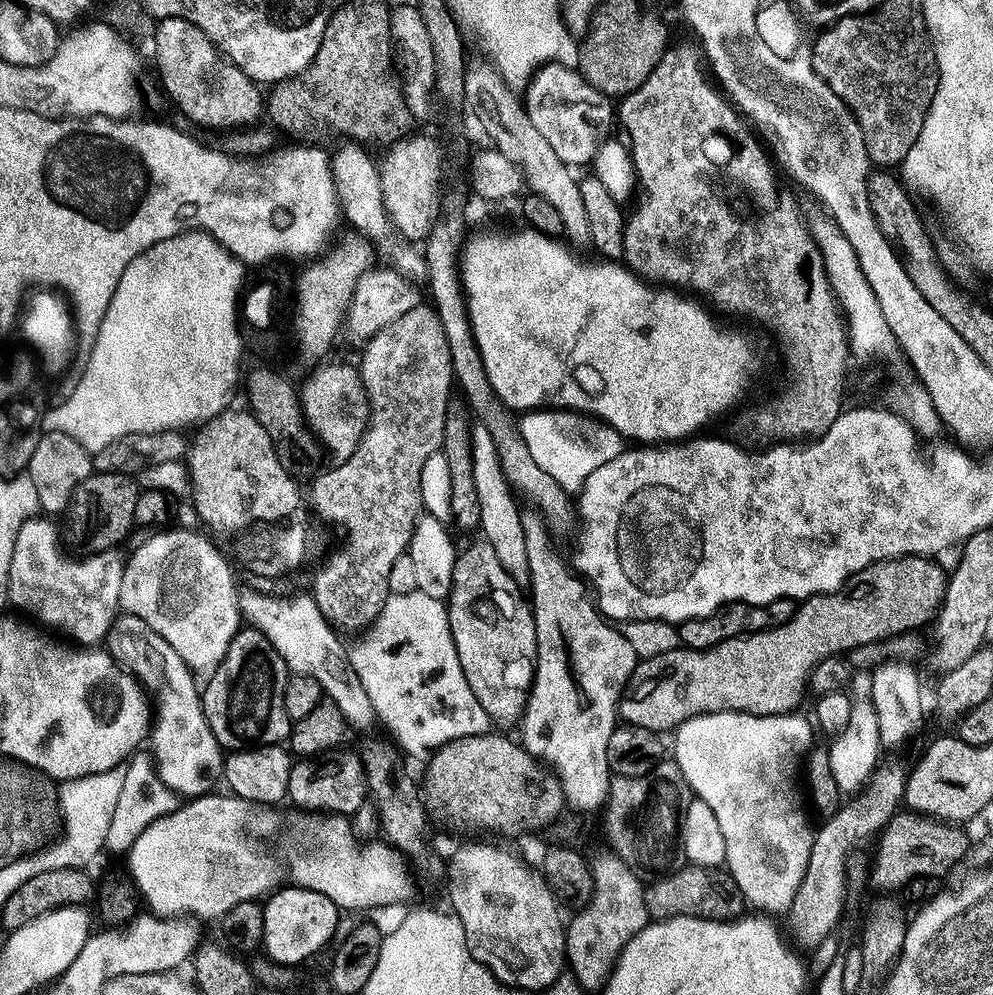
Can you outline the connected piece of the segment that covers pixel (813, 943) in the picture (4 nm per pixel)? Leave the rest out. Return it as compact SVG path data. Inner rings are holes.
M880 762L873 770L871 779L862 788L864 796L853 795L832 816L823 821L824 825L812 837L812 849L802 882L788 908L786 919L792 927L792 934L805 950L818 946L828 935L834 932L840 914L846 910L844 887L846 886L845 852L848 852L850 834L856 829L868 831L867 826L875 821L888 823L904 798L909 769L900 764Z

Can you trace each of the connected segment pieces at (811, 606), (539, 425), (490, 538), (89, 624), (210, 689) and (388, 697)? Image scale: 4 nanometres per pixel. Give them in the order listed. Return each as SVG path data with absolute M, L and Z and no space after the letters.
M900 556L898 559L879 560L878 563L868 564L861 571L856 572L851 576L843 587L836 589L833 592L824 592L818 595L808 596L807 599L801 601L797 608L793 611L792 616L783 623L782 626L768 628L766 631L750 632L746 635L735 636L734 638L724 639L722 642L708 648L685 648L679 646L668 652L662 652L656 656L639 659L628 680L628 685L623 690L620 696L620 704L617 708L619 717L627 724L642 726L643 729L648 729L651 732L667 733L666 730L673 731L679 728L682 721L686 721L691 717L702 713L714 712L744 712L752 713L755 716L783 716L789 715L799 706L804 690L807 691L810 675L814 666L820 661L824 661L830 656L837 656L854 650L854 648L866 644L874 644L882 642L882 639L888 640L903 634L911 633L919 630L918 628L926 625L927 627L936 617L937 611L944 598L946 584L948 579L947 571L942 570L941 566L936 563L935 559L927 556Z
M530 410L519 417L516 431L540 470L549 474L566 492L576 494L594 470L626 450L626 441L620 432L609 427L604 433L582 438L576 434L571 418L569 413L560 410Z
M479 422L473 423L469 429L469 444L471 446L471 466L474 468L474 488L479 504L479 529L483 539L494 548L498 560L505 567L506 572L524 588L530 583L528 556L524 530L521 524L521 511L518 508L512 493L512 488L507 482L501 465L495 443L486 426Z
M33 518L25 520L18 530L18 538L14 542L14 554L10 558L10 574L8 575L8 590L11 603L18 607L28 607L36 612L41 625L49 624L69 636L69 641L80 646L100 646L105 643L108 631L118 615L120 608L120 591L122 590L122 574L126 563L125 557L119 556L119 551L98 552L81 555L81 560L67 556L60 549L62 532L48 520Z
M251 626L241 627L234 634L222 662L207 677L208 685L203 685L201 704L204 707L206 722L224 750L236 750L241 746L259 746L262 744L283 745L292 735L294 721L286 714L284 687L289 678L289 670L282 654L274 650L270 638Z
M418 590L408 594L390 594L378 618L369 624L361 636L354 646L351 645L348 660L366 689L377 719L391 730L397 740L395 743L405 755L424 760L430 753L450 741L489 731L492 721L466 681L461 662L458 660L445 601Z

